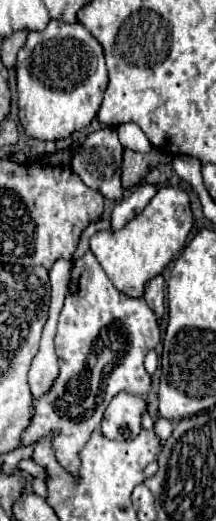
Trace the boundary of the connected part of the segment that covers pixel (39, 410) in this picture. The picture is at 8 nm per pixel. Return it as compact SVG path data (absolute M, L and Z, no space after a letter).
M90 251L74 261L72 277L92 277L88 279L92 281L92 287L88 287L92 299L88 299L90 305L80 305L80 309L70 311L70 315L64 315L64 309L60 313L54 339L60 373L50 391L34 399L32 419L24 429L20 445L34 445L50 435L56 461L78 479L80 451L100 425L112 397L120 391L128 391L140 395L144 401L148 399L152 377L144 369L144 357L158 345L160 327L158 315L148 307L146 299L128 297L118 291Z

